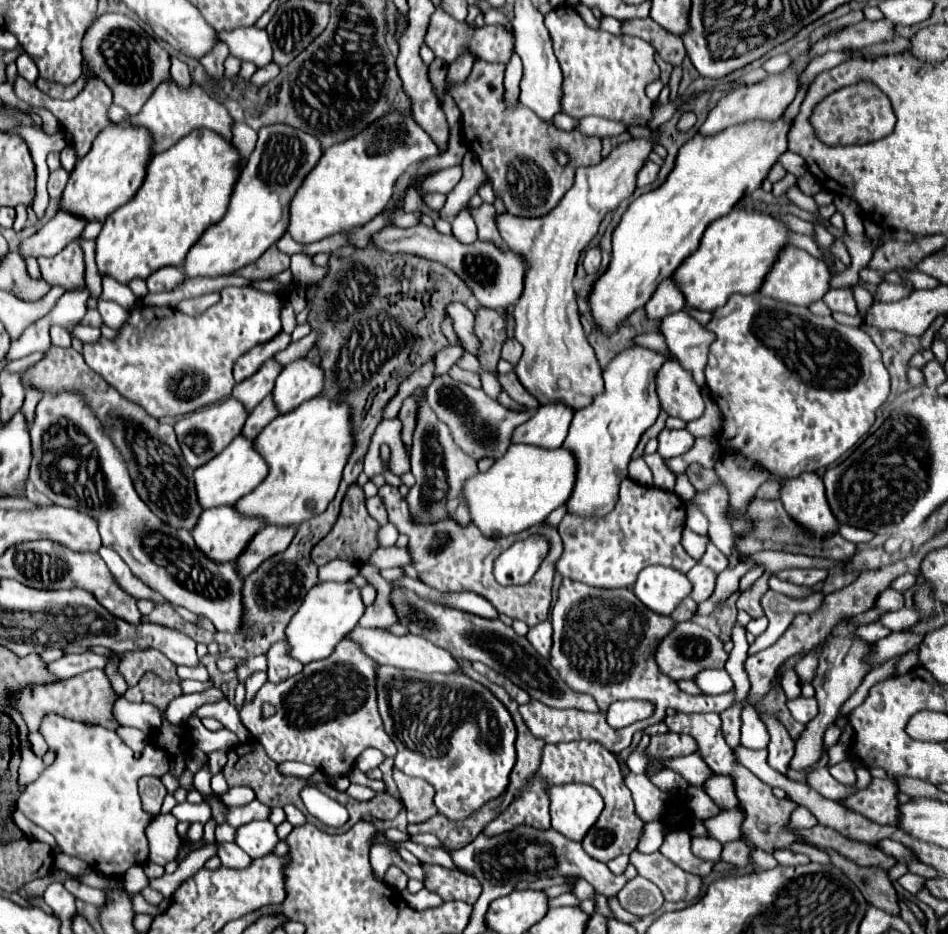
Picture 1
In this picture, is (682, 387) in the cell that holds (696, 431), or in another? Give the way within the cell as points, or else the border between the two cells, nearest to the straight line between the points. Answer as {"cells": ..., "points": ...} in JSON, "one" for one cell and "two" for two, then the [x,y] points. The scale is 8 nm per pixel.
{"cells":"two","points":[[687,423],[700,419],[700,416],[702,416],[702,414],[704,413],[705,404],[704,399],[702,398],[701,389]]}

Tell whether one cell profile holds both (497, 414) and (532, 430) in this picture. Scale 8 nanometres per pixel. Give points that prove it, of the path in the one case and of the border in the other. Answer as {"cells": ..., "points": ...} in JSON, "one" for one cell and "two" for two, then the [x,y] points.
{"cells":"two","points":[[513,443],[512,438],[513,435],[515,435],[516,428],[519,428],[522,424],[524,424],[524,422],[527,422],[533,416],[534,412]]}

